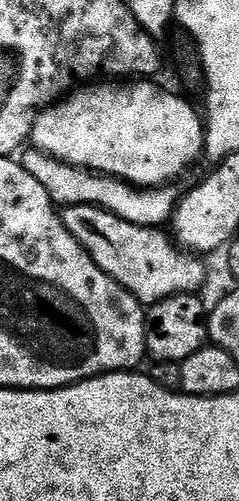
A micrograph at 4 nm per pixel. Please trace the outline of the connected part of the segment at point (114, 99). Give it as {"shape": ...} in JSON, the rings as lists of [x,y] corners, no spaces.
{"shape":[[[91,82],[86,86],[80,86],[70,94],[64,95],[55,101],[49,108],[43,109],[35,120],[35,125],[29,137],[30,143],[38,151],[50,156],[52,160],[60,160],[62,164],[72,164],[75,168],[85,168],[88,172],[98,172],[100,176],[113,176],[122,180],[124,184],[130,184],[140,188],[158,188],[170,185],[198,156],[202,157],[205,152],[205,120],[202,115],[195,113],[195,108],[187,100],[166,92],[163,88],[151,84],[155,82]]]}

